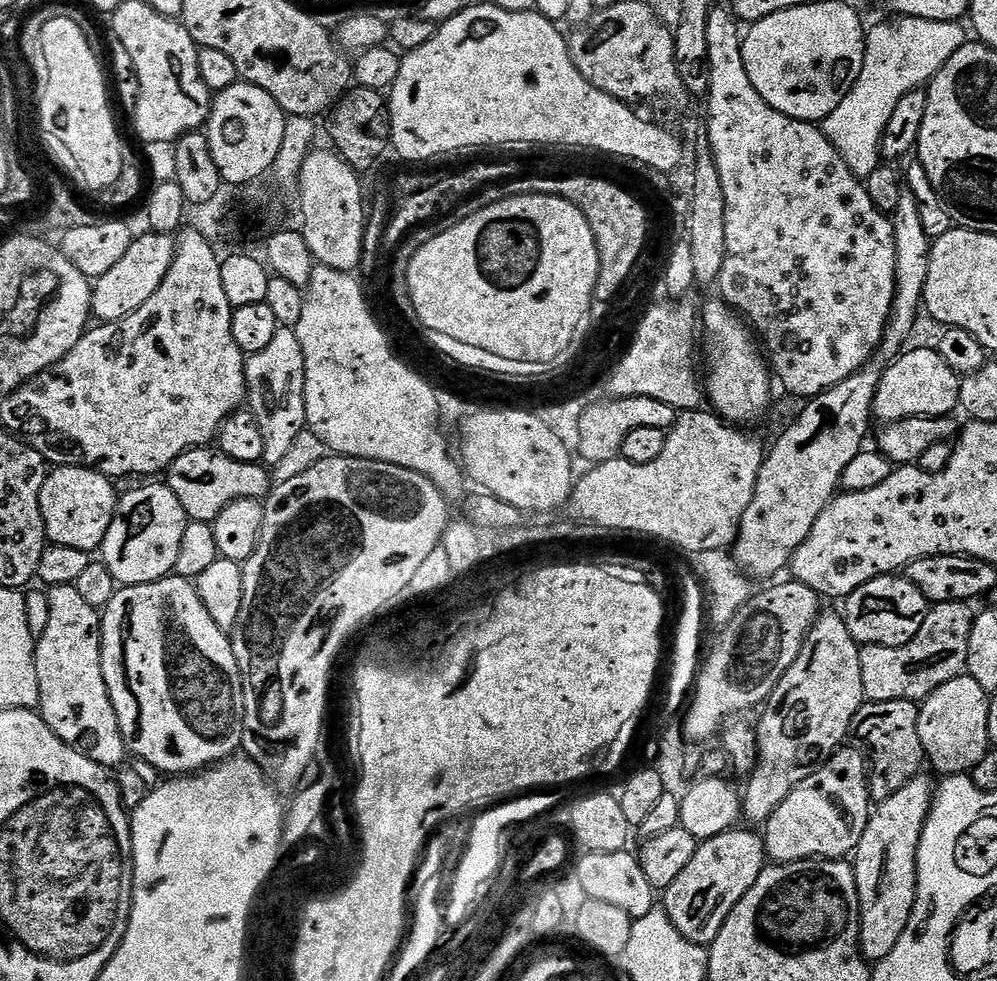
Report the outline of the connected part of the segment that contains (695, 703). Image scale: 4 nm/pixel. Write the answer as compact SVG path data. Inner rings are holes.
M789 579L788 584L778 583L773 583L773 588L768 588L765 592L757 591L728 626L719 633L721 636L717 638L716 645L709 652L707 649L696 673L695 685L690 693L690 703L686 708L688 717L684 720L683 731L688 736L689 734L712 736L716 731L717 735L725 723L724 716L740 718L743 717L740 716L743 712L748 712L751 708L759 709L778 686L786 670L790 670L794 658L798 658L804 639L807 638L808 632L822 611L820 605L822 600L814 590L810 590L810 586L800 584L797 580Z

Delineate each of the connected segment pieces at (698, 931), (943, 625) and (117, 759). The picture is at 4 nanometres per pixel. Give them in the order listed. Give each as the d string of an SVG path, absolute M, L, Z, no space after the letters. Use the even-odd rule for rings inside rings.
M756 830L740 831L723 832L703 841L697 847L694 858L690 860L690 866L686 866L686 870L682 870L682 874L678 874L678 878L674 878L674 882L670 882L670 886L663 889L664 911L667 912L670 922L674 922L674 926L678 926L680 933L690 942L711 946L714 938L718 938L718 930L722 930L726 918L730 918L730 910L734 910L734 906L742 902L746 890L750 890L750 886L758 882L758 874L762 874L762 870L766 867L763 835Z
M942 602L929 607L922 630L902 646L863 645L862 690L868 702L915 700L922 702L938 686L965 675L970 654L970 630L976 621L976 612L968 602Z
M76 585L48 588L50 622L46 634L36 641L36 669L40 717L78 754L112 770L126 757L124 736L118 726L118 714L106 690L100 653L101 613L78 594Z

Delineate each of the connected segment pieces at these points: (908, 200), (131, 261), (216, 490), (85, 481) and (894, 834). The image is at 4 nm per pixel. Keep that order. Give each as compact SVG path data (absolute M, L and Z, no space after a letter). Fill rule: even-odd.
M908 187L902 190L902 198L898 201L898 210L891 213L890 216L892 225L894 226L894 250L896 251L896 265L894 266L894 274L896 275L896 293L894 294L894 302L892 303L892 309L890 310L890 318L888 319L888 325L884 331L884 340L876 348L876 352L870 357L867 364L863 364L857 372L850 378L846 378L842 382L838 382L838 386L834 386L830 390L826 390L822 394L811 397L807 401L808 404L800 412L800 417L781 434L780 438L775 442L773 448L769 449L769 452L765 455L762 470L758 474L758 482L755 484L754 498L751 499L749 506L746 508L745 514L743 514L742 522L740 523L739 534L734 541L733 555L735 561L738 563L738 567L742 569L743 573L748 575L751 579L757 580L769 580L775 579L776 574L784 571L792 563L792 555L798 550L798 546L802 546L802 542L806 542L806 538L810 534L810 530L814 530L814 522L818 518L818 514L822 514L822 510L826 510L826 506L837 495L840 488L840 479L842 474L846 470L846 466L850 466L850 462L854 462L854 458L858 458L858 454L865 447L864 439L868 436L868 427L874 424L874 413L872 411L872 403L876 397L876 391L880 385L880 376L886 369L896 361L899 356L904 355L906 349L909 347L908 339L912 336L912 331L916 328L916 319L922 316L922 305L924 303L924 287L926 286L926 274L930 274L930 254L932 253L932 239L926 234L926 229L922 226L922 217L918 215L918 202L914 202L914 194Z
M145 231L145 236L137 235L130 250L106 274L102 274L92 286L92 314L97 321L112 324L124 320L138 306L150 302L150 298L162 286L166 274L176 257L176 240L163 232Z
M212 446L191 448L182 453L169 466L166 483L174 490L174 498L182 502L182 510L186 510L189 521L197 524L211 524L230 506L230 502L239 500L263 501L274 487L274 480L268 477L269 469L263 463L251 464L238 462Z
M53 467L40 491L42 518L49 541L95 553L103 544L106 530L110 530L110 522L116 513L118 491L112 484L115 483L109 477L93 468Z
M916 776L898 794L875 805L854 853L860 899L860 953L869 962L884 960L898 946L914 910L918 846L934 799L934 784L926 776Z

